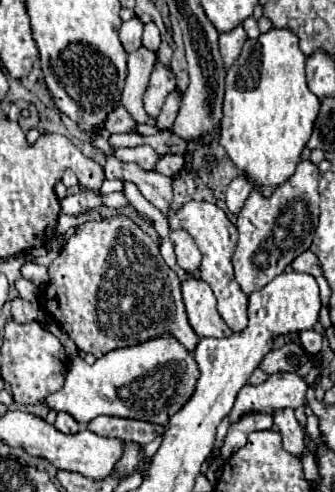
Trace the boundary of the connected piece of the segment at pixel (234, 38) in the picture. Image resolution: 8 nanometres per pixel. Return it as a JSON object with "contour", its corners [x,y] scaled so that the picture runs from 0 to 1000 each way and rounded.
{"contour":[[[707,53],[690,65],[660,69],[654,102],[660,102],[660,118],[666,118],[672,138],[690,138],[690,130],[713,118],[713,102],[719,102],[731,81],[737,81],[737,69],[731,69],[725,53]]]}

